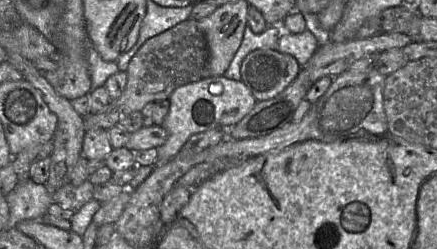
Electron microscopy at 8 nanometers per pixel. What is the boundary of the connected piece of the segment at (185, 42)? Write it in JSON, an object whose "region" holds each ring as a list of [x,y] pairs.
{"region":[[[187,19],[166,31],[149,38],[129,61],[126,69],[128,81],[124,93],[101,112],[84,117],[85,132],[92,129],[109,130],[127,115],[141,111],[150,102],[168,100],[172,92],[183,85],[208,78],[209,49],[204,33],[198,28],[198,20]]]}

